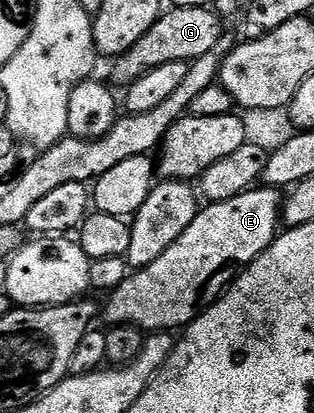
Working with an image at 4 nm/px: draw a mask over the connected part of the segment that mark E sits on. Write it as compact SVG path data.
M266 185L256 186L254 189L241 193L237 197L233 197L229 201L221 201L220 203L207 203L200 210L199 216L193 221L193 225L189 225L189 229L185 229L185 233L181 237L177 237L177 241L173 241L173 245L169 245L169 249L165 249L165 253L161 253L161 257L157 257L157 261L153 261L153 265L138 268L134 273L128 274L127 280L123 282L117 290L110 292L111 299L105 303L105 315L107 311L108 324L111 325L130 325L139 328L144 333L171 333L178 329L186 328L198 315L202 315L212 303L219 300L219 296L235 282L235 278L239 276L239 272L244 267L249 266L257 257L261 257L261 253L265 253L269 249L269 245L277 238L281 231L281 195L276 188Z

